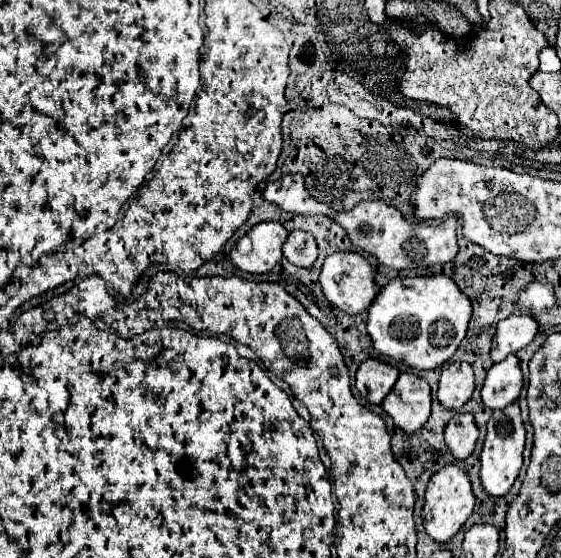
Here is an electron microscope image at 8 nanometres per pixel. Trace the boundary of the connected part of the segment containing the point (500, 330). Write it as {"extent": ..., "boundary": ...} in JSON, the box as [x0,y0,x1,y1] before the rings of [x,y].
{"extent":[491,314,539,362],"boundary":[[[513,314],[497,324],[497,332],[493,338],[491,358],[493,362],[501,362],[509,354],[519,352],[527,346],[539,332],[539,324],[533,316],[527,314]]]}

